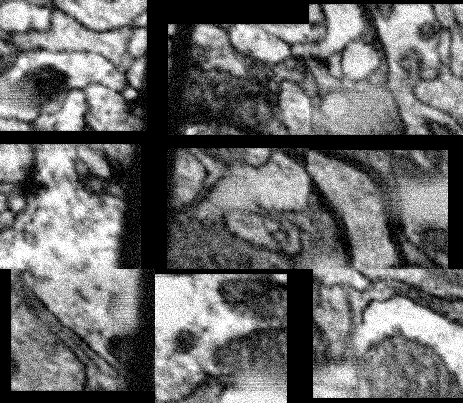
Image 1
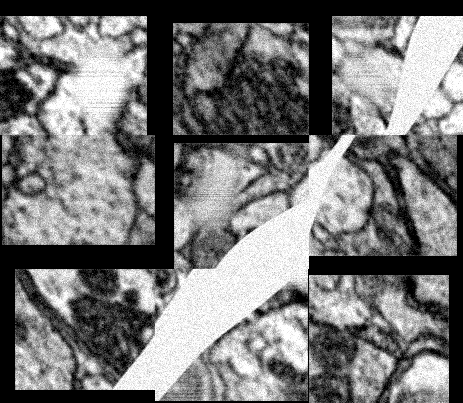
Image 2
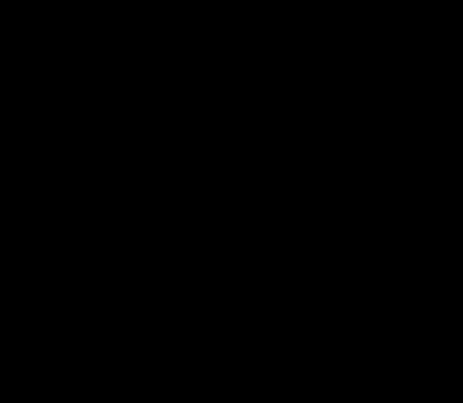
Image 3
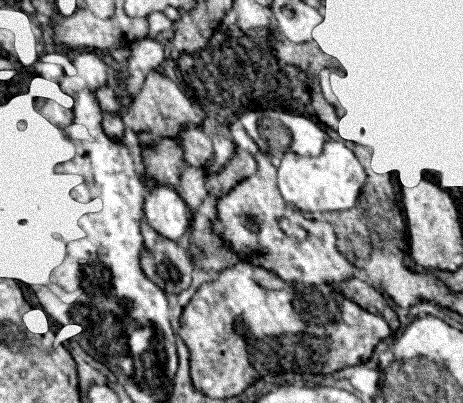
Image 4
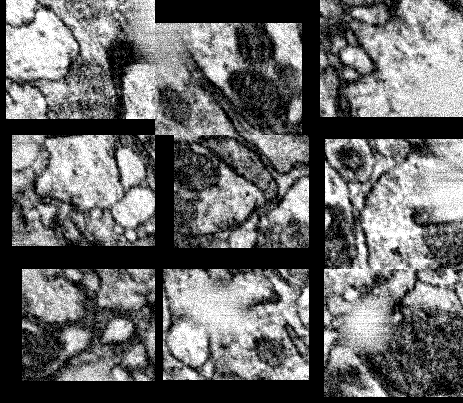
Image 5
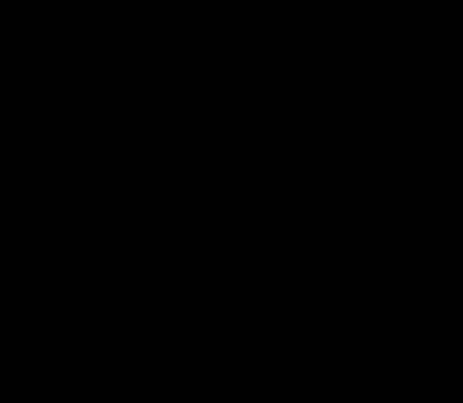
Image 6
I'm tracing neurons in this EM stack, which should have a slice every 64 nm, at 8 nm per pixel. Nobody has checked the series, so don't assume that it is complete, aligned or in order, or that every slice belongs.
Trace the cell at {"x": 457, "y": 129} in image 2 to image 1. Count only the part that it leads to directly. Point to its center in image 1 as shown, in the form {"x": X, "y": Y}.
{"x": 359, "y": 61}

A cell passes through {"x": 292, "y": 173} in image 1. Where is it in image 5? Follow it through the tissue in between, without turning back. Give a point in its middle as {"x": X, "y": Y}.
{"x": 40, "y": 51}

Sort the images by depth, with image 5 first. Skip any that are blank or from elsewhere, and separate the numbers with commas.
5, 4, 2, 1

